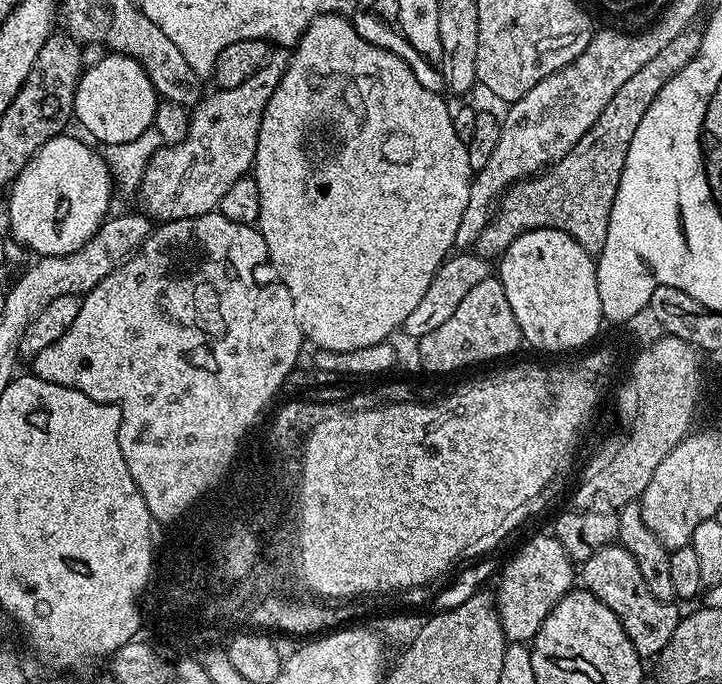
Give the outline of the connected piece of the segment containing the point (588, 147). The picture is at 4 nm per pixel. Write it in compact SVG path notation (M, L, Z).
M689 30L678 34L670 46L666 46L633 74L610 98L606 110L582 134L582 138L569 152L547 170L519 180L505 191L491 213L488 225L478 234L474 245L477 256L492 262L504 255L504 251L522 234L539 228L553 228L570 234L585 250L598 254L606 242L606 230L610 230L610 212L618 194L618 182L622 182L622 170L626 166L626 150L634 139L634 130L642 122L642 114L650 110L650 102L658 98L658 90L694 58L700 49L701 33Z

